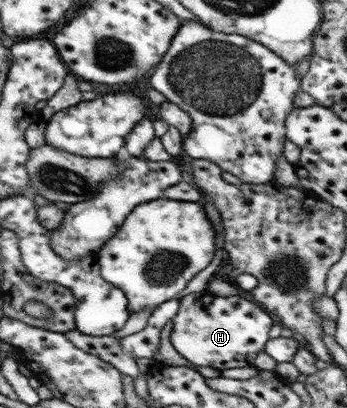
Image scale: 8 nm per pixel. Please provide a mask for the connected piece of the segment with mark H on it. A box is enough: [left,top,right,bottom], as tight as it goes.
[169,292,275,369]

